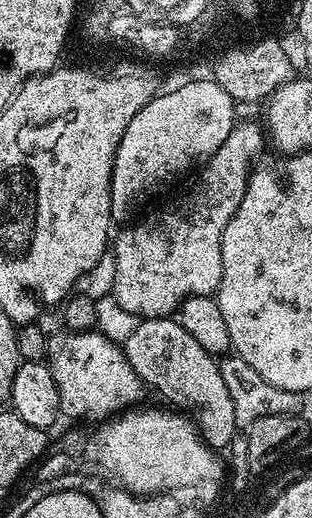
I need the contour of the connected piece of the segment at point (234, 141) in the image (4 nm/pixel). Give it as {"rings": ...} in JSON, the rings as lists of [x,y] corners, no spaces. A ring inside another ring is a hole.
{"rings":[[[235,122],[234,128],[220,149],[205,163],[197,168],[194,180],[187,191],[170,199],[159,211],[143,217],[139,223],[126,227],[115,234],[112,239],[112,255],[114,251],[114,291],[112,298],[128,313],[142,319],[161,319],[177,312],[186,299],[193,295],[213,296],[220,285],[222,276],[222,238],[228,221],[238,212],[240,201],[246,192],[246,183],[250,180],[250,172],[255,166],[254,158],[262,151],[264,131],[254,123]]]}

